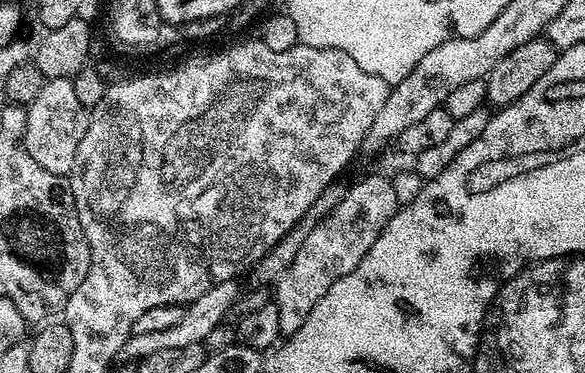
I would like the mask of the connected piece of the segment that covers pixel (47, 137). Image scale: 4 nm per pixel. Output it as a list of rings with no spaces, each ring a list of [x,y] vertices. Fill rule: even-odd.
[[[70,79],[45,81],[43,88],[39,88],[39,96],[35,96],[35,100],[27,106],[25,147],[31,160],[47,168],[47,172],[68,176],[75,164],[75,152],[79,152],[79,140],[83,140],[83,132],[87,132],[89,116],[90,111],[79,104]]]

